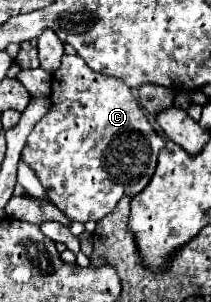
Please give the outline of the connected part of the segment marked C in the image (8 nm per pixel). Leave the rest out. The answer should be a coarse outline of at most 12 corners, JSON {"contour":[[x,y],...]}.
{"contour":[[77,53],[21,157],[71,221],[153,177],[165,139]]}

